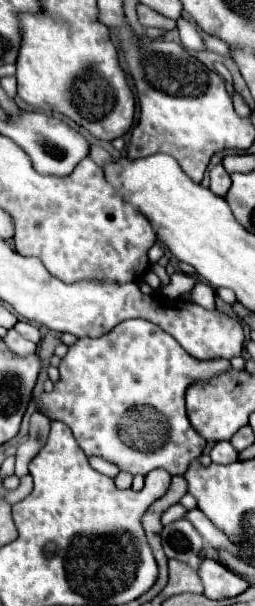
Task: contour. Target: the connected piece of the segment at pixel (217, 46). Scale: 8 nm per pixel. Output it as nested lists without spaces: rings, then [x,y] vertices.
[[[196,26],[196,30],[200,32],[200,36],[204,38],[204,44],[206,44],[206,48],[208,50],[212,50],[212,52],[218,52],[218,54],[226,54],[226,56],[230,56],[230,52],[228,52],[228,44],[224,44],[222,40],[216,40],[214,36],[206,36],[198,26]]]

